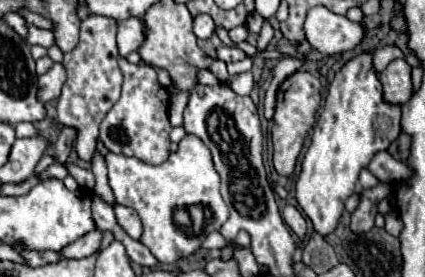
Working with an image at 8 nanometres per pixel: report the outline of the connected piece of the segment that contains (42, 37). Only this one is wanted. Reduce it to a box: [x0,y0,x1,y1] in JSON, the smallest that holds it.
[26,24,54,48]

